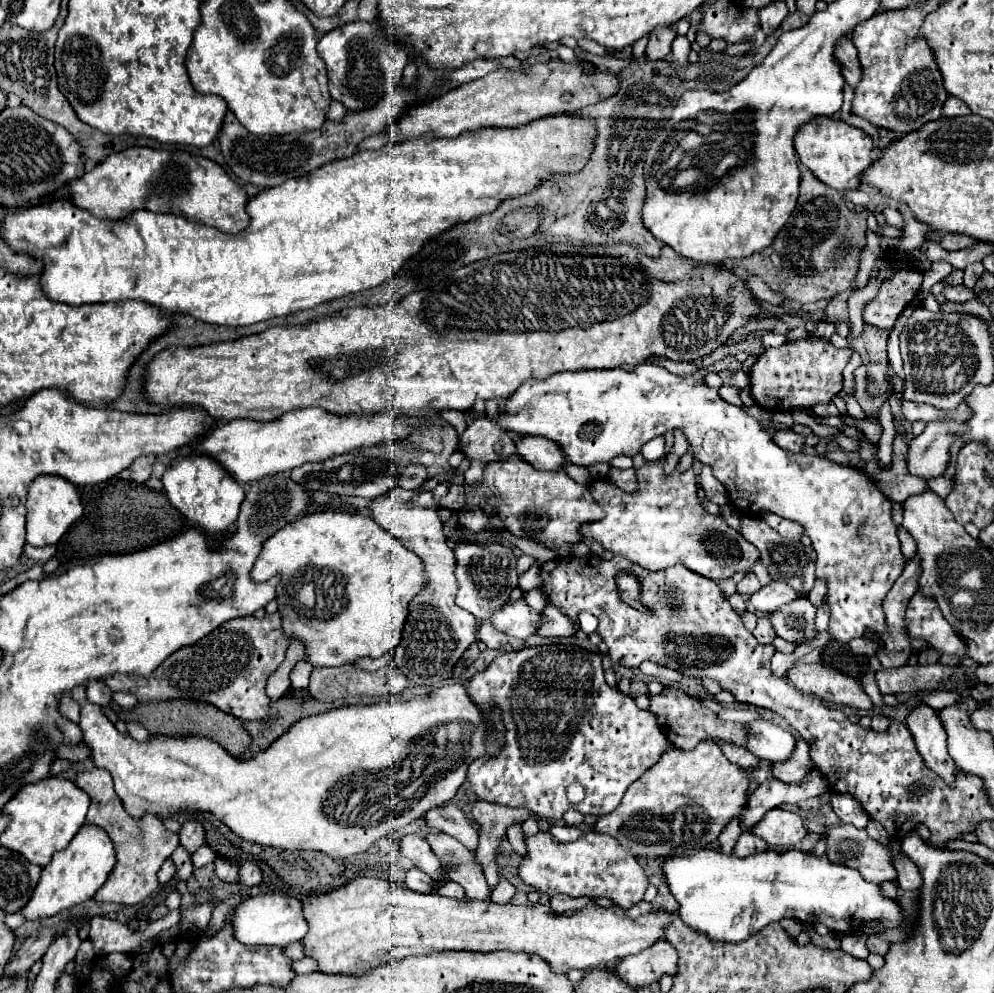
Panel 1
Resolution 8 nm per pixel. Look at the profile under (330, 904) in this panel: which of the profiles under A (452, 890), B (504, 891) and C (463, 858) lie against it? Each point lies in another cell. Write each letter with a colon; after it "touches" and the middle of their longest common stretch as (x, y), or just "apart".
A: touches (449, 897)
B: touches (498, 903)
C: touches (477, 900)

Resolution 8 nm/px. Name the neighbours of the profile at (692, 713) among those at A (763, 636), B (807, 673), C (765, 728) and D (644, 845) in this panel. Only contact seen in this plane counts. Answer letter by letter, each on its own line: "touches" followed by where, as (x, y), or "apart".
A: apart
B: apart
C: touches (746, 734)
D: touches (696, 745)

